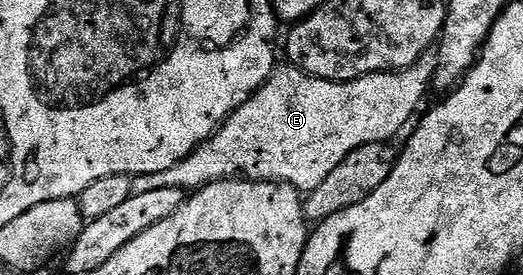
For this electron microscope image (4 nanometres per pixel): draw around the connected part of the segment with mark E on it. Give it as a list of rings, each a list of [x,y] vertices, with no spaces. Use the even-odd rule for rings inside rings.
[[[427,50],[414,65],[405,70],[387,70],[377,74],[367,74],[349,82],[331,82],[307,74],[305,70],[291,64],[277,65],[272,75],[219,126],[186,160],[174,164],[161,174],[141,174],[132,178],[133,194],[154,192],[154,188],[174,188],[185,192],[195,192],[201,186],[220,182],[223,178],[241,177],[254,182],[285,182],[296,190],[307,192],[318,188],[354,148],[366,144],[393,141],[395,134],[405,133],[404,125],[417,117],[416,109],[427,96],[436,71],[436,50]]]

